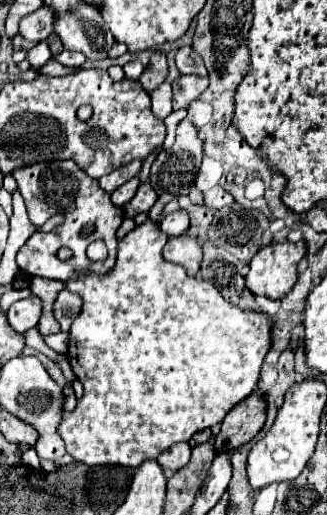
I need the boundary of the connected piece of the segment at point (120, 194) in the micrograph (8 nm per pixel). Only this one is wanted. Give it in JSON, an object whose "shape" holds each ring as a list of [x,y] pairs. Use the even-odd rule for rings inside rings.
{"shape":[[[140,177],[130,179],[128,183],[124,183],[122,187],[118,187],[118,189],[112,193],[112,203],[118,205],[118,207],[124,207],[124,203],[130,203],[130,199],[132,199],[132,195],[136,193],[138,187],[140,187]]]}

